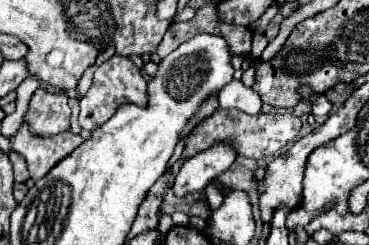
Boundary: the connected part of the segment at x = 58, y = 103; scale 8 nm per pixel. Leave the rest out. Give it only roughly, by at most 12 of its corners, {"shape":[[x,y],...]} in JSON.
{"shape":[[38,88],[24,120],[34,134],[70,128],[68,92]]}

